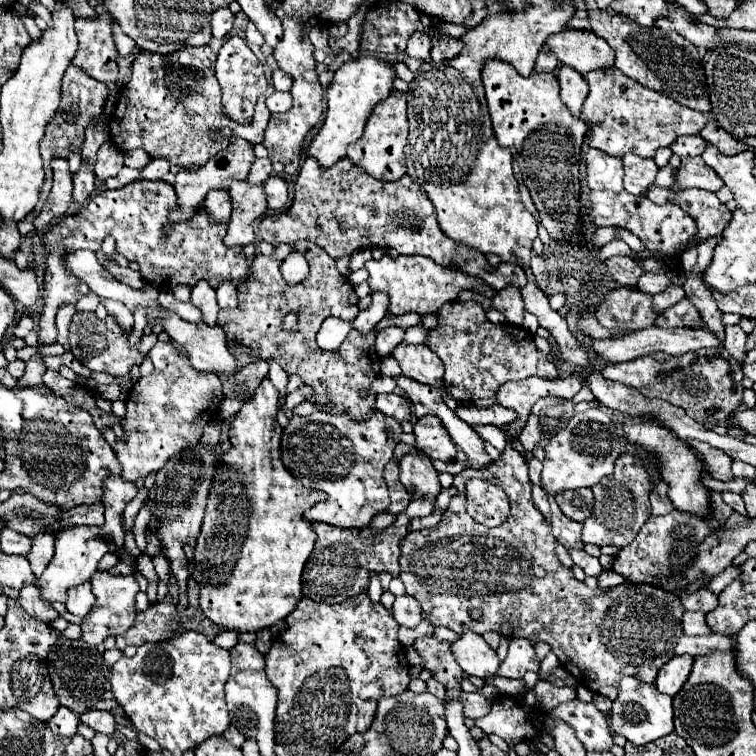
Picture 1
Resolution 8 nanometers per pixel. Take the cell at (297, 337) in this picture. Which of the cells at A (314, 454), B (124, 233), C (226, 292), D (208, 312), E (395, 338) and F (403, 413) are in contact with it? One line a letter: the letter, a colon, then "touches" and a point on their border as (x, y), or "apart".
A: touches (349, 415)
B: touches (249, 273)
C: touches (237, 301)
D: touches (216, 317)
E: touches (375, 349)
F: touches (375, 402)

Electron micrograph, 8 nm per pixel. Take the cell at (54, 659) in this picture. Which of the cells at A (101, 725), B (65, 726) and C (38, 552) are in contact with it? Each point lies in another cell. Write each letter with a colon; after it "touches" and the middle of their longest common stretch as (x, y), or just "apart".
A: touches (95, 709)
B: touches (70, 709)
C: apart

